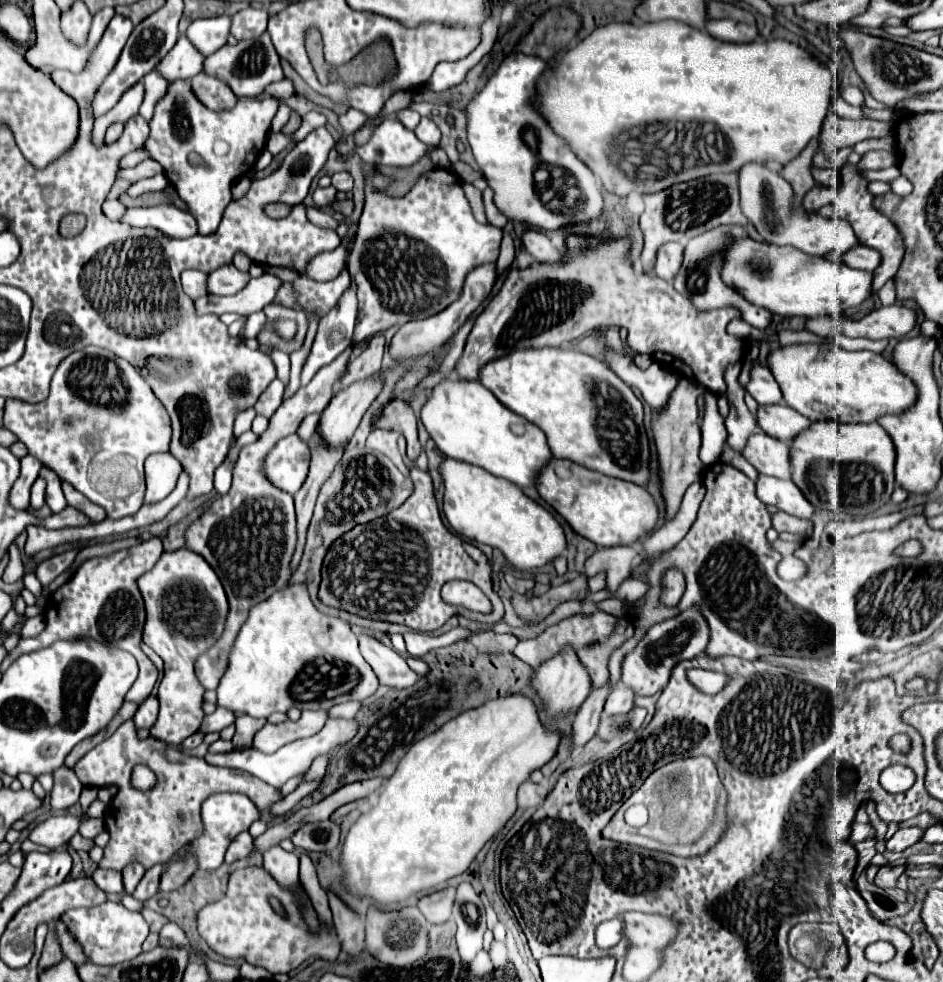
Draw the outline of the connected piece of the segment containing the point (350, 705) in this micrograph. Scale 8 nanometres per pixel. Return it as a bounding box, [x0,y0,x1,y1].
[328,702,360,720]

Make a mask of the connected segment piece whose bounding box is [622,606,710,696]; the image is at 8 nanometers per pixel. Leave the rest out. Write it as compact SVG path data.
M692 606L678 616L654 624L646 636L640 640L640 644L634 648L632 654L628 654L622 662L622 682L628 684L636 692L636 696L650 696L656 692L662 692L668 684L672 668L682 662L690 660L698 654L702 654L710 640L710 628L706 618Z

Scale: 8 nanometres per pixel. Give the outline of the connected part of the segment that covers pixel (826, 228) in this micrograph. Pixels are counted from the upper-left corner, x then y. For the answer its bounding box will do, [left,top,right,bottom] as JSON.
[740,164,858,256]

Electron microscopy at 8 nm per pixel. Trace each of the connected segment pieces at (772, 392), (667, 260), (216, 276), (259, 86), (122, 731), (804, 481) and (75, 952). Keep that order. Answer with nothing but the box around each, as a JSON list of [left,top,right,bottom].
[[746,364,782,404],[656,244,684,282],[208,264,250,296],[202,32,284,98],[74,720,284,870],[788,420,894,516],[54,920,86,964]]

